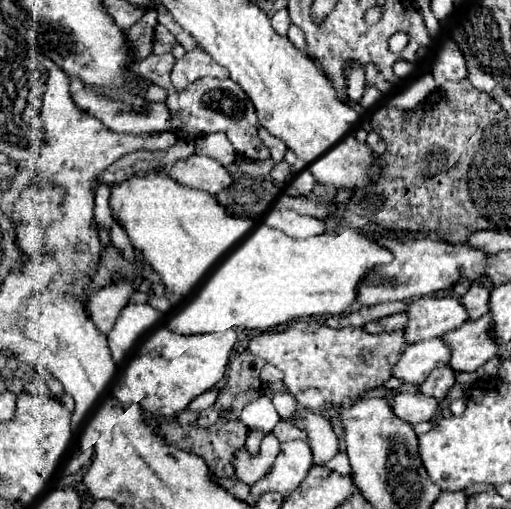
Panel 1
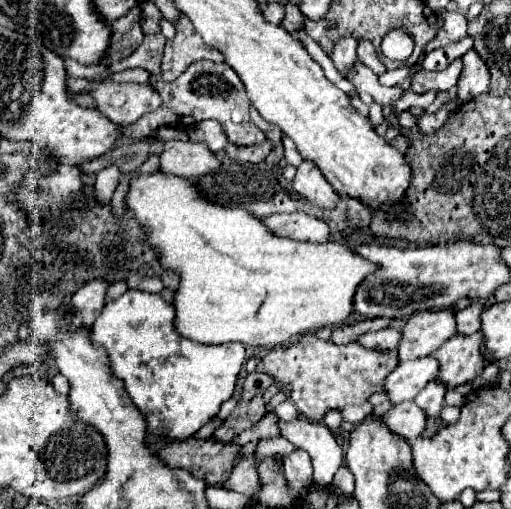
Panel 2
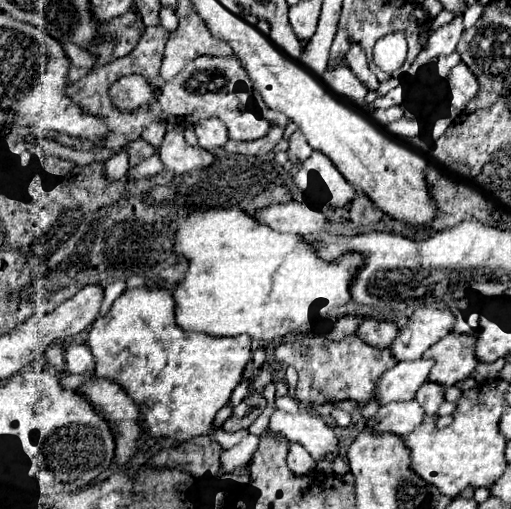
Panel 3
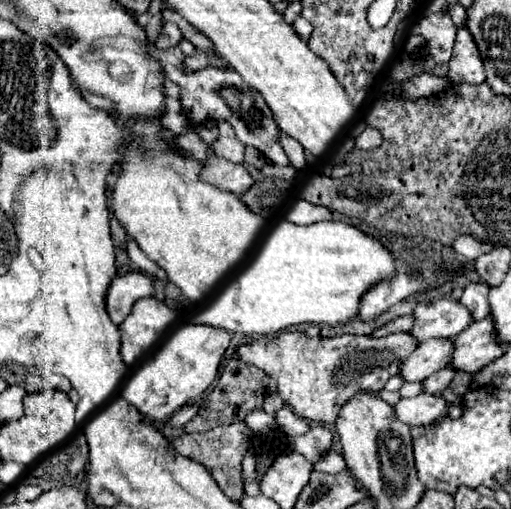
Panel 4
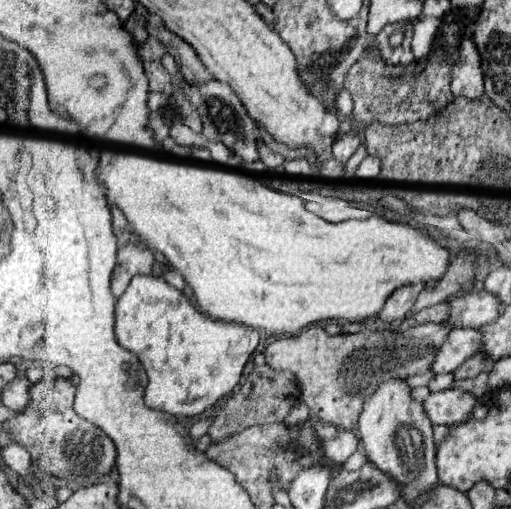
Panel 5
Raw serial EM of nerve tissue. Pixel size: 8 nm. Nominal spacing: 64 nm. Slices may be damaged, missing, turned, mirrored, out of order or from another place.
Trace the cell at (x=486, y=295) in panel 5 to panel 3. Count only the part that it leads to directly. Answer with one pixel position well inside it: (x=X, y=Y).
(x=425, y=327)

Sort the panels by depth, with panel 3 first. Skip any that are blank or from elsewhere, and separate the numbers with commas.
3, 2, 1, 4, 5

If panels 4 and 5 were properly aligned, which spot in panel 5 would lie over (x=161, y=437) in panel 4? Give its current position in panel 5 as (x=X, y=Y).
(x=188, y=442)

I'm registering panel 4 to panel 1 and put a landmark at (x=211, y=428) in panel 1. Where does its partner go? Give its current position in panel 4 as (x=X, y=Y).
(x=206, y=435)

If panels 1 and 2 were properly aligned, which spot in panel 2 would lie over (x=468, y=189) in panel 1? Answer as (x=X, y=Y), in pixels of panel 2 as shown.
(x=472, y=203)

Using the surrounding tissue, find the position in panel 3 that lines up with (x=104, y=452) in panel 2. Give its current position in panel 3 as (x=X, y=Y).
(x=107, y=448)

